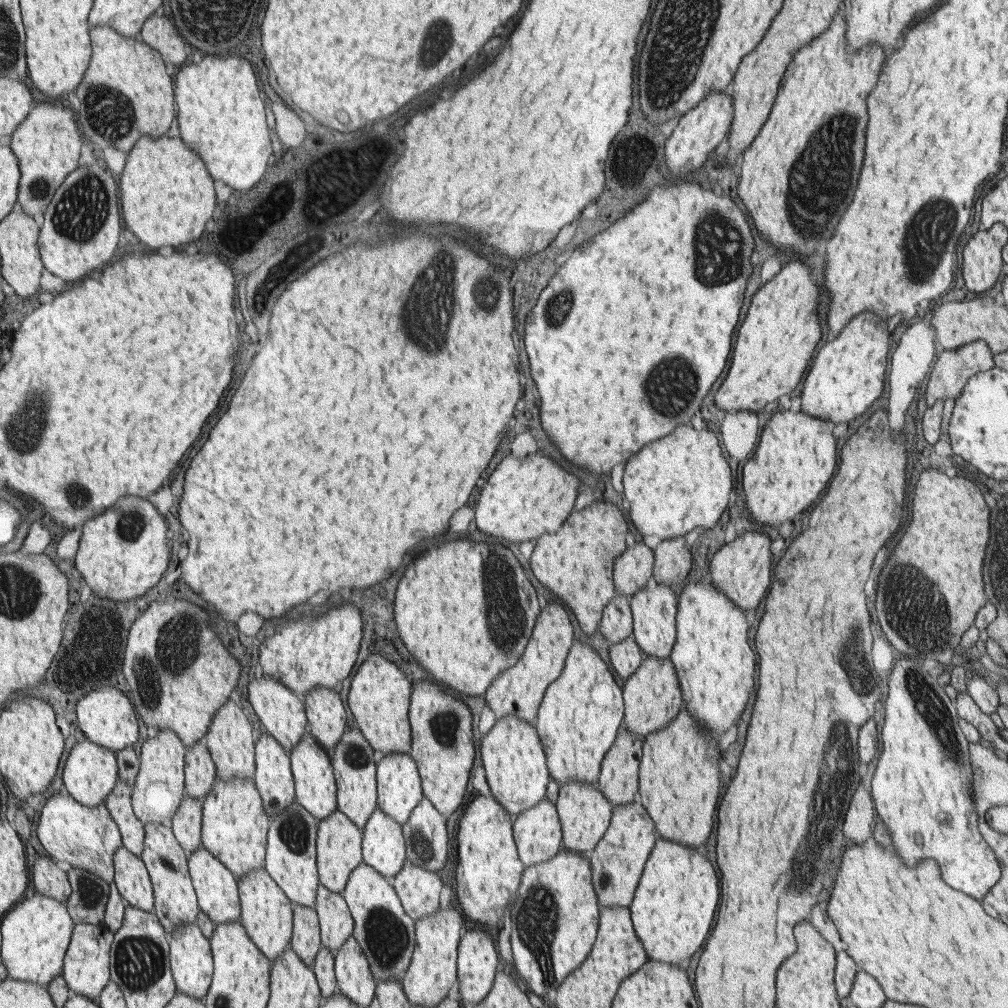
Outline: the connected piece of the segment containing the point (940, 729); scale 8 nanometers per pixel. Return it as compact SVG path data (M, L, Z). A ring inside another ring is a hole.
M902 658L900 662L894 664L890 676L888 676L888 696L886 696L886 702L884 704L884 712L886 712L884 717L884 724L882 725L882 732L880 738L882 738L882 753L880 758L878 758L878 764L876 764L876 769L874 776L872 778L872 800L875 806L875 813L884 826L888 828L890 832L890 840L892 840L893 846L891 848L896 850L896 853L900 858L901 862L907 868L916 867L921 861L926 861L926 858L933 859L937 866L940 867L940 875L942 881L946 885L950 885L953 890L958 890L968 897L982 900L985 895L992 890L995 885L1000 881L1002 872L1001 866L994 854L990 845L982 837L980 829L978 829L978 813L976 813L976 807L974 807L974 793L972 793L972 784L974 784L974 777L972 777L972 763L970 763L970 753L969 753L969 742L966 740L962 729L960 728L960 718L957 713L957 708L955 704L950 700L948 695L944 690L944 686L940 686L936 680L935 675L931 672L926 671L926 668L922 666L921 662L916 662L915 658L908 660L908 658Z

